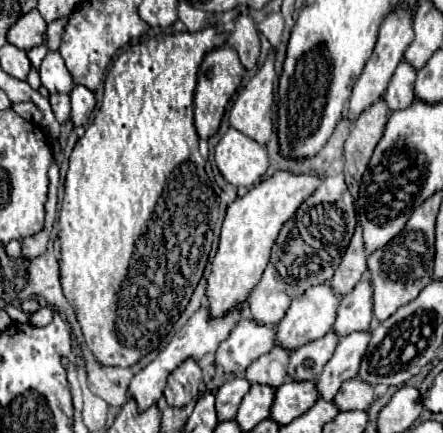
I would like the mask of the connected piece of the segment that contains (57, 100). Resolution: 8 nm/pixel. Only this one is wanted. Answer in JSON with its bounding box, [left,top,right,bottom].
[50,94,70,124]

